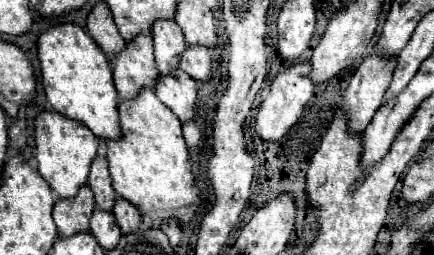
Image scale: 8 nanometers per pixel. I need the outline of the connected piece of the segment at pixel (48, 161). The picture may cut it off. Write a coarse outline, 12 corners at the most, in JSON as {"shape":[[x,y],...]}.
{"shape":[[40,110],[38,172],[60,198],[86,182],[98,138]]}

